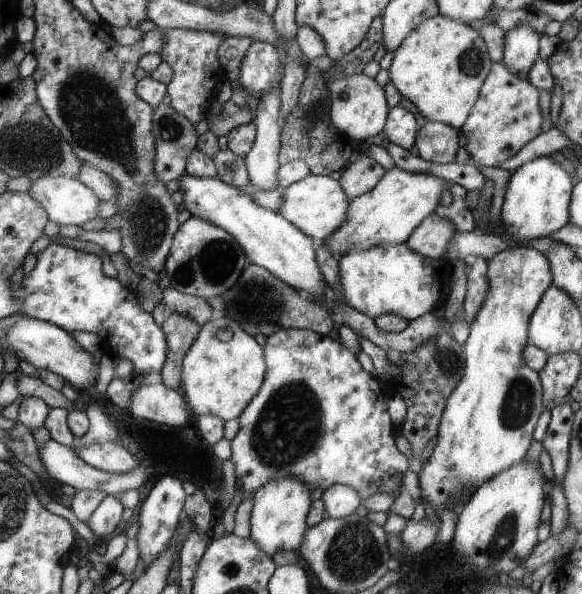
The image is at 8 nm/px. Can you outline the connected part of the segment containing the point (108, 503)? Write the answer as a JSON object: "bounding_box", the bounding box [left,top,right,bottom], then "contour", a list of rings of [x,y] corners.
{"bounding_box":[86,496,124,540],"contour":[[[107,496],[101,500],[101,503],[97,506],[97,509],[93,511],[91,517],[88,517],[86,524],[90,527],[91,531],[99,536],[103,535],[106,540],[112,535],[118,532],[117,525],[121,521],[121,515],[123,513],[124,505],[121,500],[118,500],[115,496]]]}

